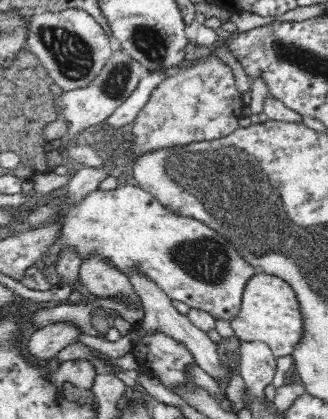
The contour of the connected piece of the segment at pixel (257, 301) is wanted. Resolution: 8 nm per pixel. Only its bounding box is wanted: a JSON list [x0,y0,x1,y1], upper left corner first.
[230,272,303,358]

